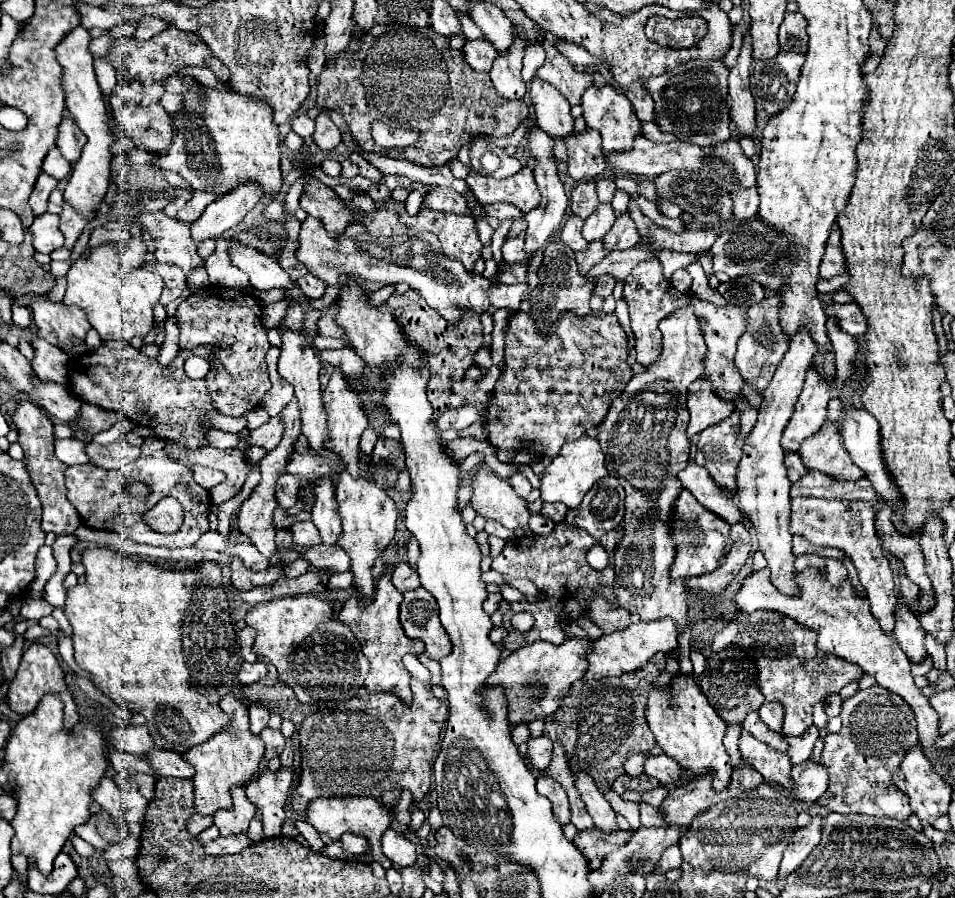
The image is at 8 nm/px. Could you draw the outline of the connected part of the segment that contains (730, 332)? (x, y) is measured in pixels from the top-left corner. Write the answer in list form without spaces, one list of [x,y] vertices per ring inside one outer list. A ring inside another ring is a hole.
[[[697,298],[697,306],[699,307],[694,307],[694,312],[696,316],[699,316],[699,320],[703,322],[703,336],[705,336],[705,344],[707,344],[707,354],[703,358],[705,372],[703,372],[701,378],[711,382],[713,392],[721,400],[727,400],[727,402],[735,404],[735,410],[741,414],[741,420],[739,420],[741,432],[739,432],[739,436],[747,438],[751,434],[751,428],[755,426],[755,420],[757,420],[757,408],[753,408],[747,402],[747,398],[743,396],[743,378],[739,376],[739,370],[735,368],[735,362],[733,362],[737,340],[747,328],[747,308],[743,308],[743,306],[723,306],[721,308],[721,306],[709,304],[709,302],[699,300],[699,298]]]

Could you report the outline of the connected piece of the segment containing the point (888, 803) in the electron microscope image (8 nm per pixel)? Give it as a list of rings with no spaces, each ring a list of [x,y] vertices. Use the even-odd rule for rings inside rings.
[[[871,686],[859,690],[841,706],[843,728],[837,734],[825,736],[825,748],[821,752],[821,764],[829,770],[829,788],[819,798],[819,804],[839,814],[869,814],[889,816],[907,822],[911,816],[909,800],[891,784],[891,776],[905,752],[919,744],[913,710],[897,694]]]

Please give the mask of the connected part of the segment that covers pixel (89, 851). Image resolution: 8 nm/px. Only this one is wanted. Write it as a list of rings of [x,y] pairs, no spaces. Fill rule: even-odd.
[[[77,834],[71,838],[71,842],[73,842],[75,852],[77,852],[77,854],[81,854],[81,856],[85,856],[85,858],[91,858],[91,856],[95,854],[95,848],[93,848],[89,842],[85,842],[83,838],[79,838]]]

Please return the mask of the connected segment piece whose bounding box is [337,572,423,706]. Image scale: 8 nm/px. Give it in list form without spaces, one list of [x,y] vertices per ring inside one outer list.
[[[383,574],[375,586],[375,594],[371,600],[365,598],[351,598],[343,604],[341,612],[339,612],[339,620],[343,624],[347,624],[351,628],[351,632],[355,634],[355,638],[361,644],[361,652],[367,656],[369,664],[371,664],[371,672],[365,680],[365,688],[369,692],[391,692],[395,694],[399,700],[403,700],[403,704],[411,706],[411,688],[409,688],[409,672],[403,666],[403,656],[405,654],[415,654],[421,656],[423,654],[423,642],[421,640],[411,640],[405,636],[401,624],[399,624],[399,604],[403,600],[403,594],[391,584],[391,574]]]

